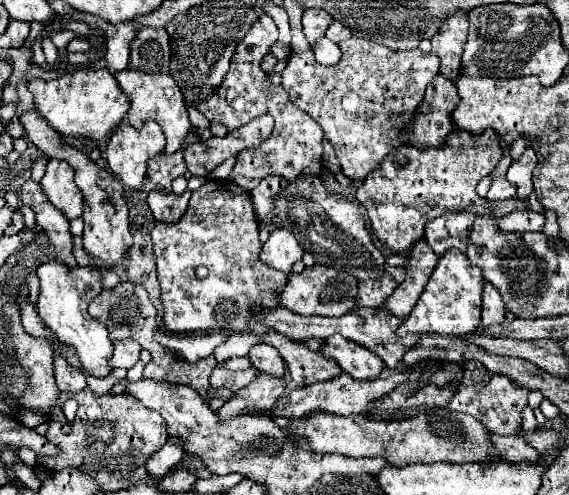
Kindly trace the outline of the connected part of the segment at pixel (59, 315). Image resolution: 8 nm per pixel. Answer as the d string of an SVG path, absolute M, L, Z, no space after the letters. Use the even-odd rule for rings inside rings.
M55 259L39 263L35 273L39 277L41 289L37 299L37 313L41 319L51 327L51 331L59 337L59 341L65 341L67 345L73 345L79 353L79 359L85 367L87 375L105 377L113 369L107 365L107 359L113 353L113 345L107 337L107 329L93 321L87 313L87 305L95 295L103 291L103 275L109 271L107 267L67 267L57 263Z

